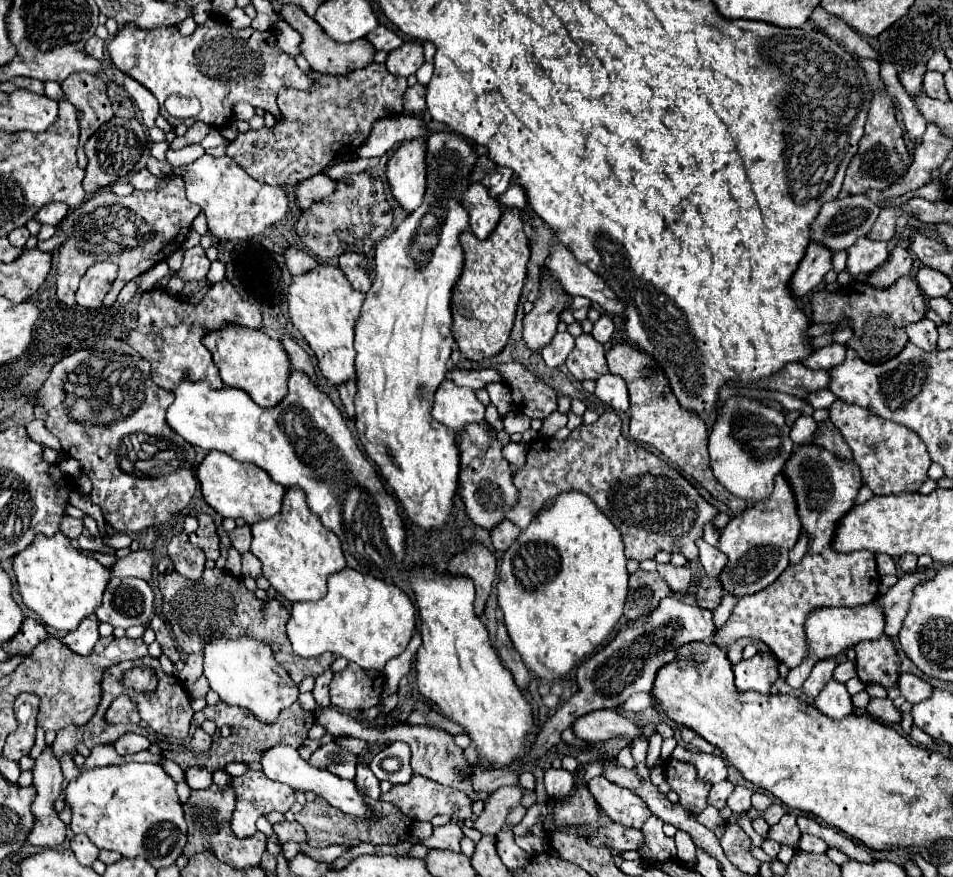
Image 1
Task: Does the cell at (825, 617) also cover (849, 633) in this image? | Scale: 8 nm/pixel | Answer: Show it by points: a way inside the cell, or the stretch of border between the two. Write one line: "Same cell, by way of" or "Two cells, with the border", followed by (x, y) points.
Same cell, by way of (837, 627)

